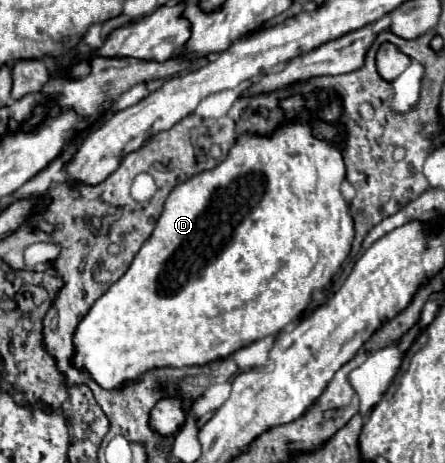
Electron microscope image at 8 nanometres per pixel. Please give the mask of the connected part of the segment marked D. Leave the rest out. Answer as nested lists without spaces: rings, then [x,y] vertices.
[[[287,97],[281,101],[283,111],[287,113],[287,125],[277,129],[271,137],[259,135],[243,135],[233,149],[229,151],[227,159],[219,163],[211,171],[203,171],[189,181],[177,185],[165,201],[165,209],[151,233],[151,237],[143,243],[135,259],[131,261],[127,273],[103,293],[93,307],[89,309],[87,317],[79,323],[75,331],[75,357],[73,365],[87,369],[91,377],[105,389],[117,389],[123,381],[135,381],[135,377],[143,375],[147,369],[153,367],[183,367],[183,365],[207,365],[217,359],[225,359],[233,355],[237,349],[247,347],[267,335],[275,335],[283,331],[289,323],[303,317],[307,307],[313,301],[313,291],[321,291],[331,277],[339,271],[341,263],[347,259],[353,243],[353,221],[349,215],[349,205],[341,197],[341,183],[345,179],[345,165],[339,149],[331,149],[327,141],[319,141],[311,135],[311,127],[307,125],[309,113],[303,105],[303,97]]]

